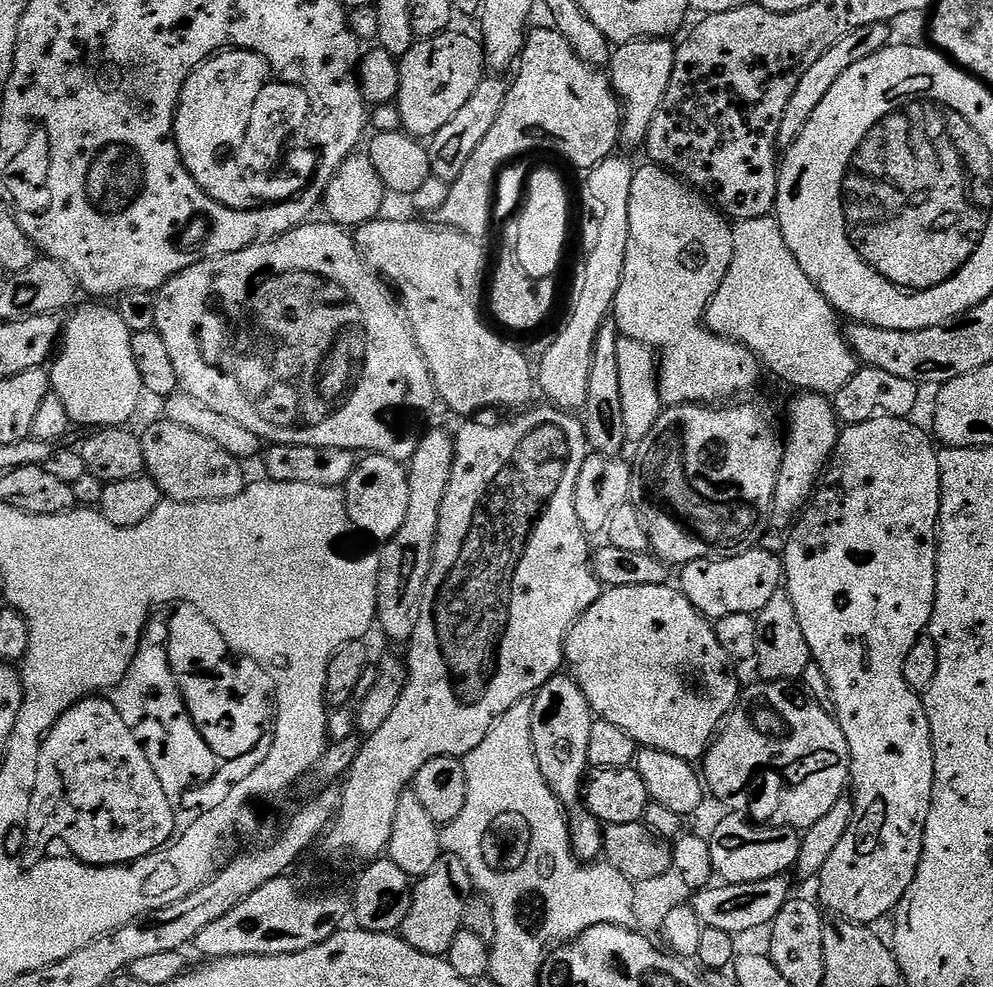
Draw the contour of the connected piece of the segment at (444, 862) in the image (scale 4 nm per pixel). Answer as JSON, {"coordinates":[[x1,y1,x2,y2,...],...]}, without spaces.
{"coordinates":[[444,852,434,867,415,881,410,902,410,914,406,914,404,924,398,930,399,935,414,950,427,956,447,957,454,936,463,929,462,910,473,895,472,879,462,862,452,852]]}

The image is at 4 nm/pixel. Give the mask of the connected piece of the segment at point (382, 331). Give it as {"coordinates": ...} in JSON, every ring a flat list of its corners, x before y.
{"coordinates":[[323,223,302,224,286,235,276,237,275,240,252,244,249,248,243,248,234,254,203,260,182,270,155,293,155,331,159,332,162,342,166,342,166,351,174,361,180,388,194,394,194,398,202,402,202,406,210,406,210,410,226,414,226,418,234,418,234,422,239,422,242,426,246,426,246,430,258,434,261,441,272,444,341,448,347,452,385,456,391,460,407,462,411,460,414,450,418,450,418,442,422,435,420,423,425,422,428,407,436,397,436,387,428,363,422,350,417,346,401,309,397,305,396,308,392,305,392,300,388,297,389,289,377,279,360,256,355,239,340,225]]}

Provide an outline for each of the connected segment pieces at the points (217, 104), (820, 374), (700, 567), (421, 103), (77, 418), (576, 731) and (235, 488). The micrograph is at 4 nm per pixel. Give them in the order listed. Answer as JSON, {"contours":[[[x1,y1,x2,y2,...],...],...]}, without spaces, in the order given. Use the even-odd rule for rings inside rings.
{"contours":[[[239,49,232,56,214,59,212,64,195,71,182,86,178,102,180,122,175,123,174,129,180,157,205,194,227,208,250,210,270,204,270,198,254,194,248,186,248,182,256,180,240,176,236,164,232,164,232,148,244,133,248,108,252,108,252,100,256,100,256,92,260,92,260,80,264,80,264,75,266,66,260,59]],[[771,215,739,221,733,227,732,237,734,258,730,262,730,270,726,270,726,278,722,278,722,286,718,286,714,298,708,304,708,331,723,336,725,341,737,340,745,344,767,371,769,368,778,379,800,388,796,390,801,393,835,397,836,392,842,390,842,386,846,386,846,382,850,382,858,370,852,347,844,339,841,325,836,325,836,309,818,291,814,282,806,278,802,266,798,266,798,258,790,254,790,246,786,246,786,238,782,238,780,223]],[[753,550,725,560,695,560,679,569,678,587,683,596,710,622,730,614,751,616,762,610,774,594,781,591,784,566,779,555]],[[452,35,421,39,399,61,400,123,409,136,430,138,442,130,442,126,446,126,446,122,470,102,470,94,474,94,481,80,485,79,484,49,479,39,475,35]],[[104,302,88,303,92,304,78,309,68,324,66,320,56,365,54,360,50,368,50,388,62,398,73,425,89,424,92,430,118,428,129,423,144,392,138,365,134,363,134,334,115,307,107,308]],[[557,674,552,677,551,680,547,680,536,693,532,700,532,745,534,746,534,754,536,755,536,761,538,766,542,770,542,778,546,778,546,782,550,786,550,790,553,794,559,798,560,805,564,808,564,811,568,817,568,833,570,834,570,842,572,843,572,853,582,862,592,862,597,859,604,851,604,828,600,821,594,818,594,814,585,805,582,799,582,785,586,780,586,773,589,771,588,767,588,755,586,754,586,746,590,746,590,726,594,719,594,713,592,707,586,702,586,694,582,694,582,690,578,686,578,682,572,679,568,674]],[[163,418,157,420,157,424,142,432,140,445,147,475,159,486,161,497,178,502,225,500,234,498,246,487,241,461,226,454,226,450,210,442,210,438,202,438,202,434,174,426,174,422]]]}

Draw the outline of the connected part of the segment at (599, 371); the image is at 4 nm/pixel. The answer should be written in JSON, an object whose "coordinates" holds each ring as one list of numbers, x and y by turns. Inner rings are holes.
{"coordinates":[[605,322,598,330,598,338,594,342,594,354,590,358,590,386,586,389,586,402,582,409,582,423,584,435,588,437,588,447,598,456,620,456,623,453,624,444,629,443,622,414,622,382,618,379,618,342,622,339,620,329,615,323]]}

